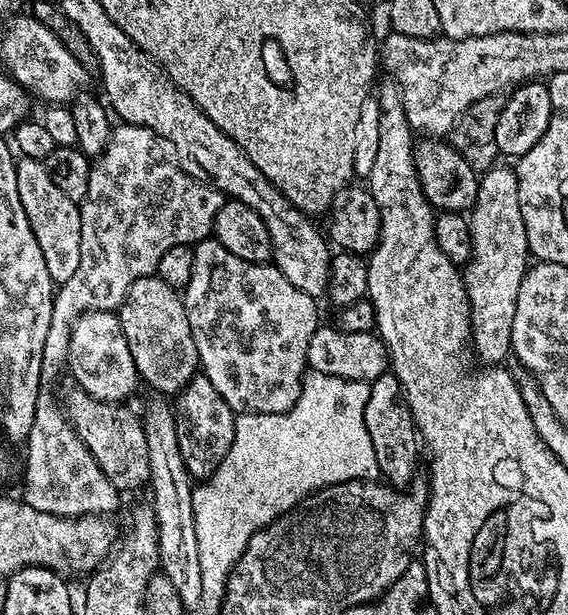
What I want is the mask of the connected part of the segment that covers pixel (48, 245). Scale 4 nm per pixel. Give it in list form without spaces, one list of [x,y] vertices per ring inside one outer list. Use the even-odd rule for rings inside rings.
[[[20,156],[16,161],[16,173],[18,198],[22,198],[22,210],[26,210],[30,230],[34,230],[38,246],[42,246],[42,258],[46,258],[46,270],[50,270],[52,283],[59,286],[70,282],[74,270],[78,270],[78,258],[82,246],[80,205],[77,201],[66,198],[62,190],[58,190],[58,185],[51,180],[43,160]]]

